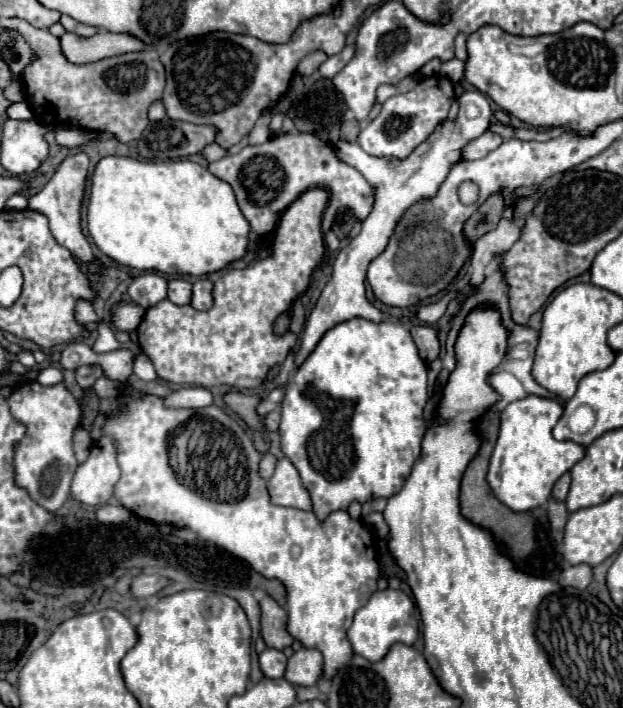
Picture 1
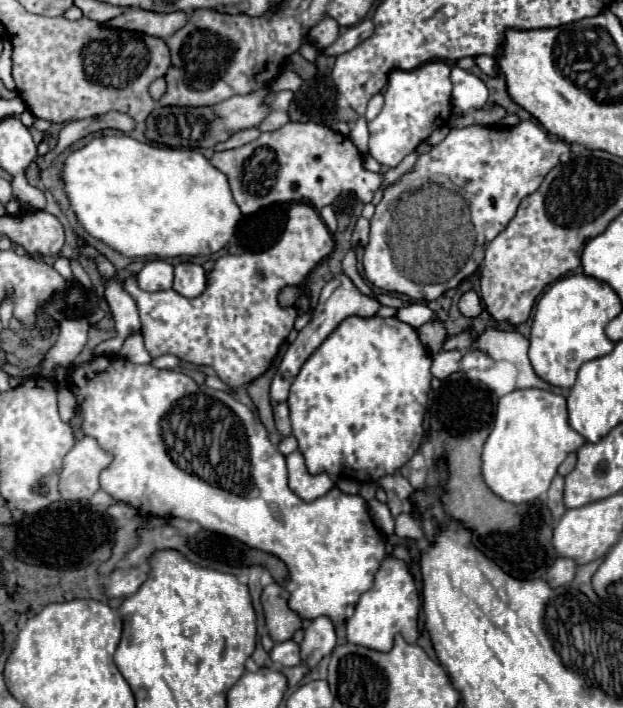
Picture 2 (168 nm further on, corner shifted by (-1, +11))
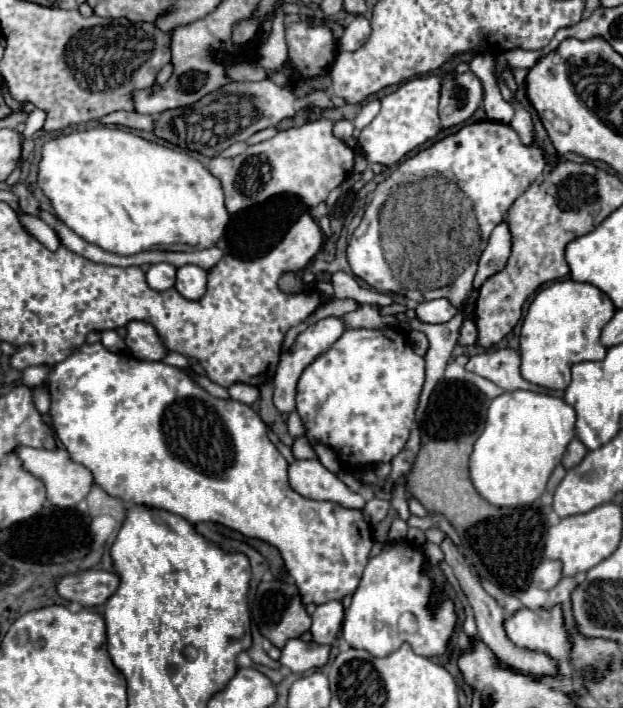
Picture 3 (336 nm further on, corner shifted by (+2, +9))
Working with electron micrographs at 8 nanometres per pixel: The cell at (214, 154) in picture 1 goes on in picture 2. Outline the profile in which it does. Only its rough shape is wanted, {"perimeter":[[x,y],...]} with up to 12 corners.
{"perimeter":[[257,128],[239,130],[227,142],[215,146],[217,152],[245,146],[259,138]]}

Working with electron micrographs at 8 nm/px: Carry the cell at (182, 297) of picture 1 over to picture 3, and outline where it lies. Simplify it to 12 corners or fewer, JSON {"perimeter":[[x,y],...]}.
{"perimeter":[[194,264],[180,266],[176,290],[198,300],[206,292],[206,270]]}

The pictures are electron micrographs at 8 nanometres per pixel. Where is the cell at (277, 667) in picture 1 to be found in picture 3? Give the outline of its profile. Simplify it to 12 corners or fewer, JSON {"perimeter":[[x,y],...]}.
{"perimeter":[[288,640],[280,664],[306,672],[328,662],[330,646]]}

